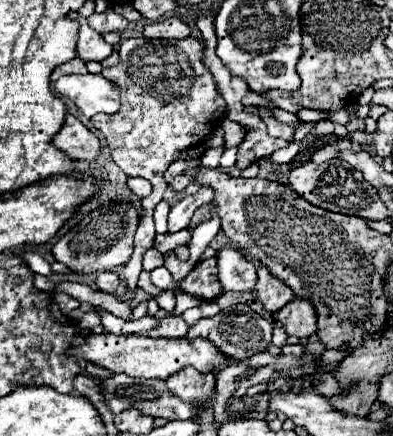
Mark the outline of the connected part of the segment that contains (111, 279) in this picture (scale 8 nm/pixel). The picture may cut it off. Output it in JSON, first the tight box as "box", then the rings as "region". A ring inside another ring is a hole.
{"box":[97,272,119,292],"region":[[[101,272],[99,276],[97,276],[97,286],[99,286],[99,290],[103,290],[103,292],[115,292],[115,288],[119,286],[119,276],[115,274],[115,272]]]}

